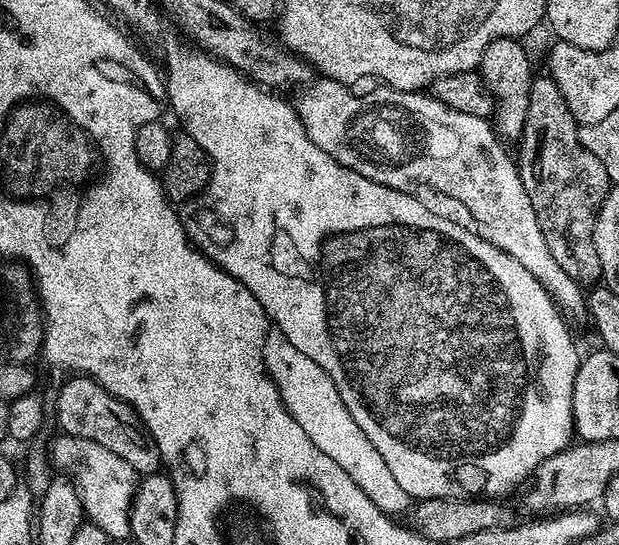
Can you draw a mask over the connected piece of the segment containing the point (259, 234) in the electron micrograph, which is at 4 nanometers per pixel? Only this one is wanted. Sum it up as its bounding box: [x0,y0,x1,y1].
[163,37,579,500]

